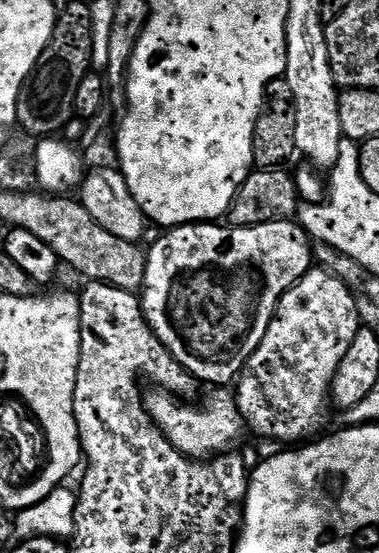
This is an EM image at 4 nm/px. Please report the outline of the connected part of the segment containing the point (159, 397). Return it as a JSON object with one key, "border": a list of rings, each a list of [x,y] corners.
{"border":[[[219,386],[207,396],[203,408],[194,408],[191,402],[180,402],[171,393],[155,390],[145,400],[151,421],[160,428],[163,436],[183,456],[192,460],[206,460],[220,454],[227,454],[245,433],[245,421],[239,413],[239,403],[235,401],[235,392]]]}

